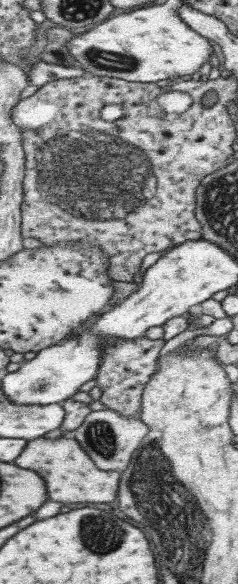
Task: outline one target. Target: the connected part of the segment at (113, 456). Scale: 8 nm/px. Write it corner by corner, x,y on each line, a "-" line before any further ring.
91,410
91,413
85,416
83,423
70,436
79,442
99,469
122,473
129,465
133,452
140,446
147,431
148,427
137,417
125,417
116,411

